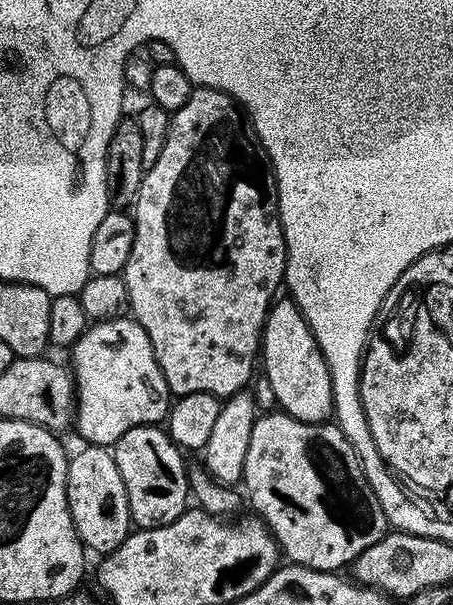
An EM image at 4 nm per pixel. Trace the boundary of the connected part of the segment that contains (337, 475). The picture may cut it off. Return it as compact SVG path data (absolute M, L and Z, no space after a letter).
M282 409L260 414L253 425L253 437L249 437L249 453L245 453L241 483L247 486L245 495L249 507L251 503L255 510L252 512L271 530L280 552L300 567L342 572L350 568L355 559L369 549L369 545L377 545L389 530L381 501L377 501L377 493L373 493L371 482L365 477L359 452L353 449L343 430L331 421L306 423Z

